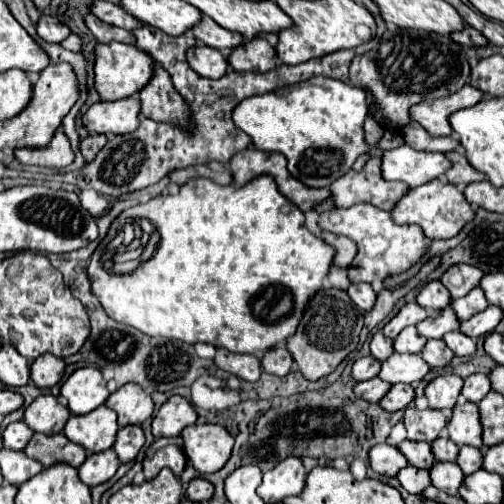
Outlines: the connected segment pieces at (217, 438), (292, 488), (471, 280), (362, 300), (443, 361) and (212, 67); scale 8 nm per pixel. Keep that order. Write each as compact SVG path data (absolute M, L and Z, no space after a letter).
M189 425L181 437L185 455L199 473L219 471L233 449L233 437L223 425Z
M287 457L271 471L263 473L263 481L257 487L257 495L265 503L277 503L285 497L299 495L305 487L305 467L299 457Z
M453 265L441 275L439 281L449 289L449 295L455 299L475 289L481 277L483 277L483 271L473 265Z
M349 285L347 295L355 301L355 305L359 307L361 313L371 309L375 303L375 291L371 289L371 285Z
M429 339L425 343L425 349L419 355L425 359L429 367L435 367L435 369L445 367L453 359L453 351L449 351L449 347L439 339Z
M197 45L187 49L187 61L195 73L199 73L201 77L211 77L211 79L223 77L229 67L225 55L207 45Z

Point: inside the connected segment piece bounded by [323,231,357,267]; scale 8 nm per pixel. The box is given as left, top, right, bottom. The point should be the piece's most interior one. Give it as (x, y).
(345, 249)

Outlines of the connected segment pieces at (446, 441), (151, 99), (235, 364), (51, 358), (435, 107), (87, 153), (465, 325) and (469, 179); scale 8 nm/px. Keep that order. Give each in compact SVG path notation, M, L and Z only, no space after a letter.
M441 435L437 441L433 441L431 449L433 449L433 455L437 457L437 461L455 461L457 451L459 451L459 447L447 435Z
M155 67L153 77L149 85L141 89L139 99L145 117L151 117L155 121L171 121L181 125L181 121L187 121L189 117L189 107L185 105L183 97L175 91L169 73L163 67Z
M217 349L215 365L223 371L229 371L231 375L237 375L243 381L257 381L261 375L261 363L253 355L239 355L229 353L227 349Z
M45 353L31 363L31 379L39 389L53 387L63 377L63 371L65 371L65 361L51 353Z
M465 85L449 97L423 101L423 103L413 105L411 119L417 121L433 137L445 137L445 135L453 133L453 129L447 121L449 115L463 109L463 107L471 107L471 105L479 103L481 99L483 99L483 91L479 91L471 85Z
M87 135L85 139L81 139L79 149L81 149L85 161L87 161L87 163L93 161L95 155L101 151L101 147L103 147L105 143L107 143L107 137L105 137L105 135Z
M489 305L487 309L483 309L481 313L477 313L475 317L471 317L469 321L461 323L461 333L469 335L469 337L481 337L481 335L489 335L491 331L495 331L495 327L499 325L503 317L503 311Z
M449 151L449 153L445 153L445 155L447 155L449 161L451 161L451 169L449 169L449 173L445 173L445 179L447 179L449 183L453 183L453 185L457 185L457 187L461 189L461 187L465 187L467 183L473 183L473 181L481 181L481 179L483 179L483 175L469 165L469 161L465 159L463 153L459 153L459 151Z

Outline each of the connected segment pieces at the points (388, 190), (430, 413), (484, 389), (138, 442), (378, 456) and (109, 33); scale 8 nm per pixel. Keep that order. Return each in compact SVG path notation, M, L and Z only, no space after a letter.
M371 151L363 171L349 171L331 185L337 207L351 207L357 203L371 203L379 209L393 209L409 185L401 181L385 181L381 177L381 151Z
M409 405L405 409L403 423L405 423L405 429L407 429L407 439L431 443L445 429L447 417L441 411L435 411L435 409L419 411L413 405Z
M473 373L465 379L465 385L461 389L461 395L471 401L471 403L479 403L487 393L489 393L491 385L489 385L489 377L483 373Z
M127 425L117 431L117 439L115 439L113 449L115 449L119 461L127 463L137 457L143 443L145 443L145 437L143 437L141 425Z
M379 443L379 445L371 447L371 451L369 451L369 465L379 475L395 477L397 471L407 465L407 461L405 461L405 455L399 453L395 447L391 447L387 443Z
M87 15L85 17L85 25L89 27L89 31L95 35L97 41L101 43L111 43L111 41L119 41L119 43L135 43L135 37L131 31L125 31L125 29L119 29L115 25L109 25L109 23L103 23L101 19L97 19L95 15Z

